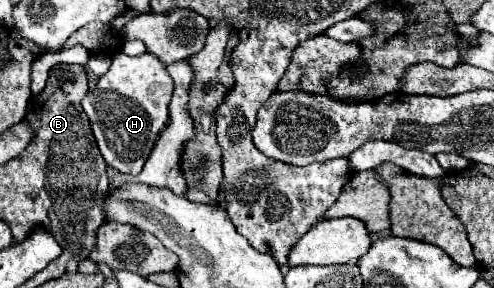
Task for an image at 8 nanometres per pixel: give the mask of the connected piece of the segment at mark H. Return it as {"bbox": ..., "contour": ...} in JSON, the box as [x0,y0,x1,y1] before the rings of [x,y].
{"bbox":[83,52,173,176],"contour":[[[123,52],[113,54],[111,68],[97,82],[97,90],[101,92],[91,90],[83,100],[83,110],[89,114],[101,156],[111,168],[133,176],[141,172],[157,136],[169,122],[173,86],[165,64],[161,64],[157,56],[149,52],[141,56],[127,56]]]}

